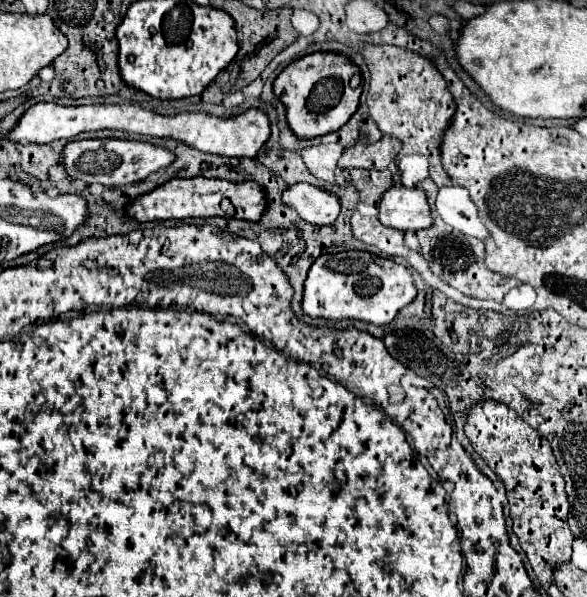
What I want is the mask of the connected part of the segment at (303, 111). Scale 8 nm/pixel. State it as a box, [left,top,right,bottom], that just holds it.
[274,52,362,140]

